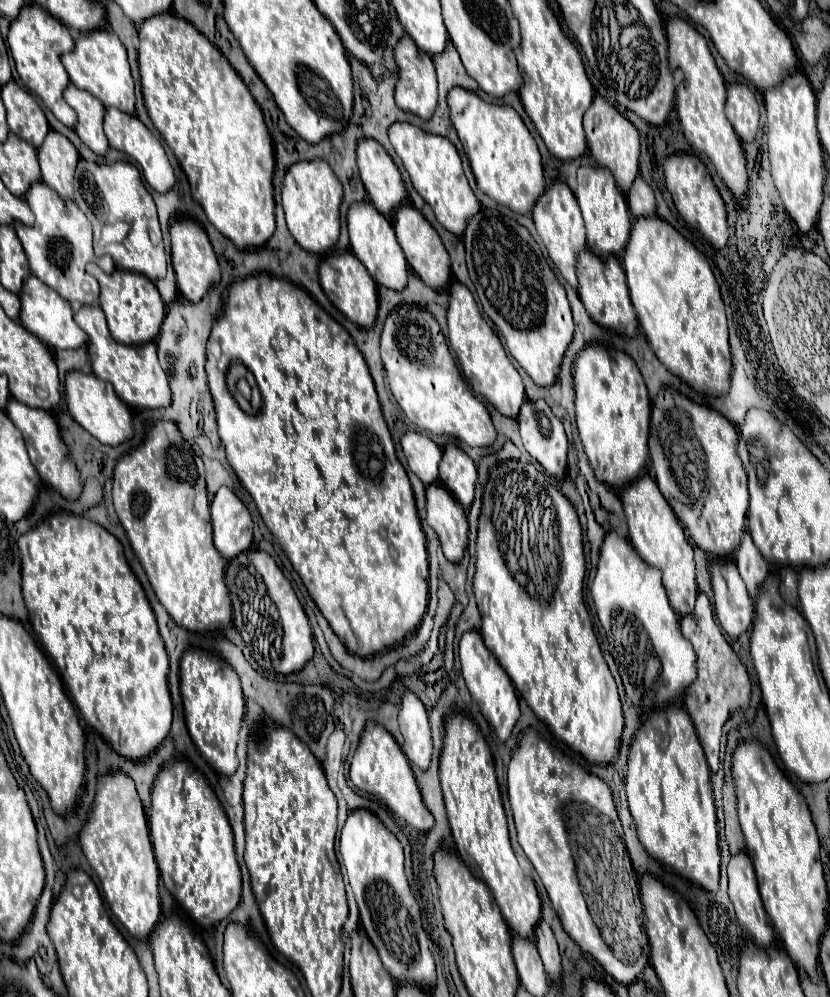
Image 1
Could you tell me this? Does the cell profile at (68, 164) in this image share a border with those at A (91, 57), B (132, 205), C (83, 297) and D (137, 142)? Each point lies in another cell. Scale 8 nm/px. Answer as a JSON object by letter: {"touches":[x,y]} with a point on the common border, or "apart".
{"A":"apart","B":{"touches":[73,179]},"C":{"touches":[55,191]},"D":"apart"}

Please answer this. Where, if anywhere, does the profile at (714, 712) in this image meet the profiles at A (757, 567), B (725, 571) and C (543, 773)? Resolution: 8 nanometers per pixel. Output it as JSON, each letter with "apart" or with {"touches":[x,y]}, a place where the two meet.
{"A":"apart","B":{"touches":[718,623]},"C":"apart"}

